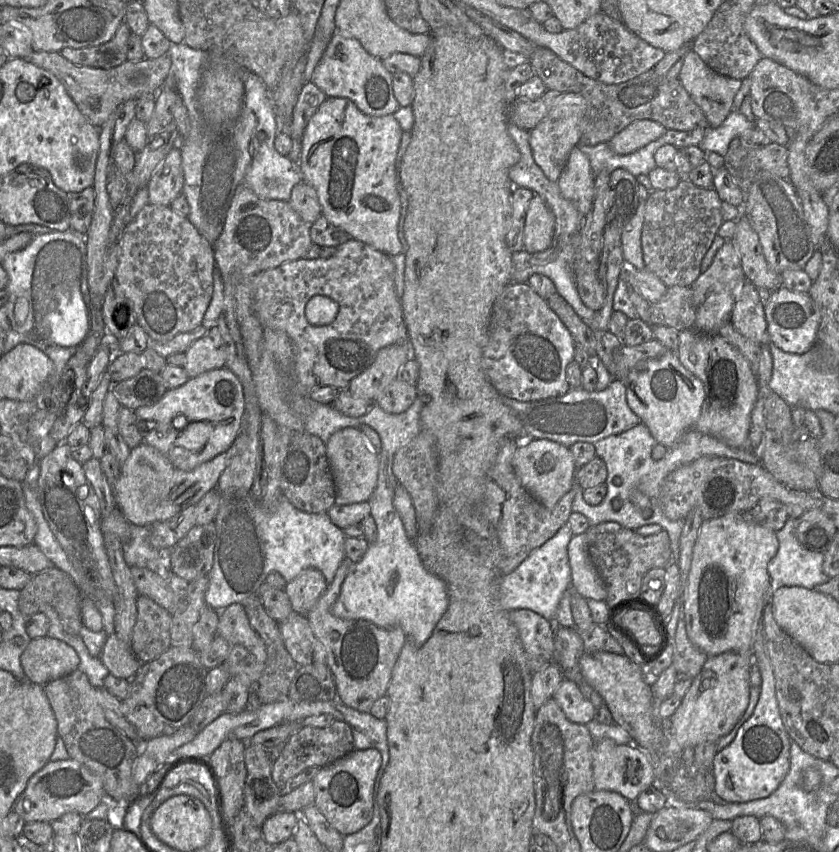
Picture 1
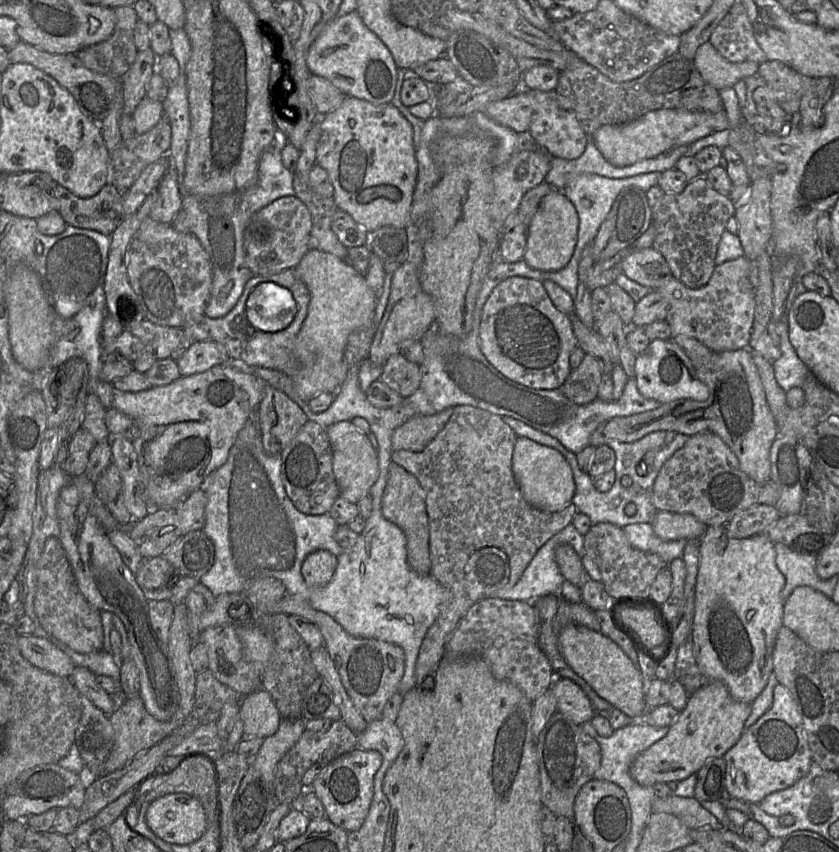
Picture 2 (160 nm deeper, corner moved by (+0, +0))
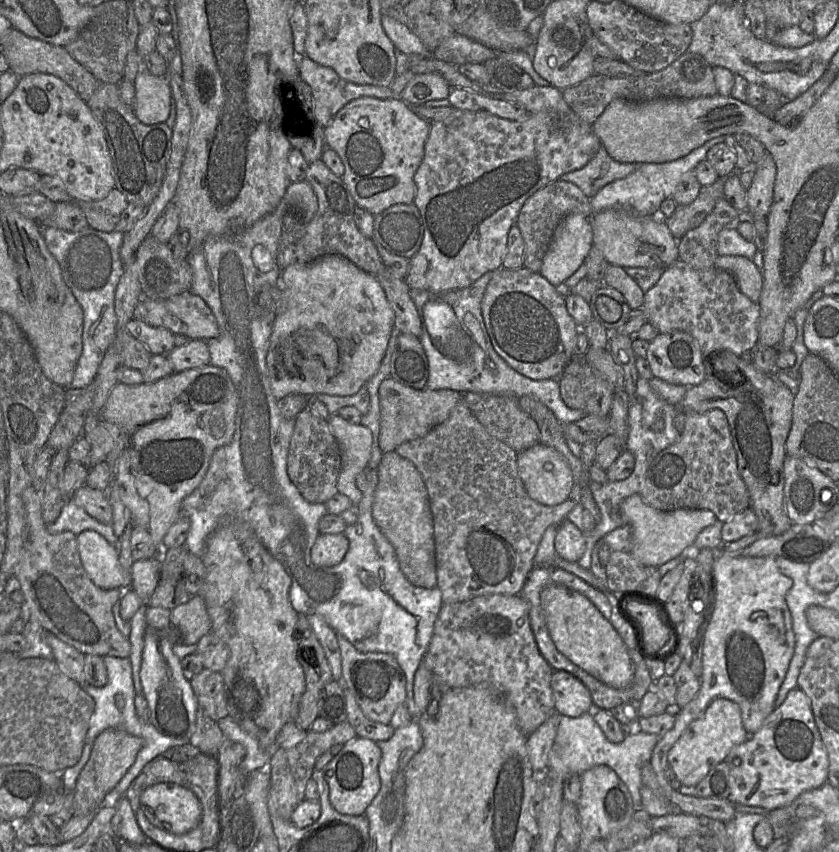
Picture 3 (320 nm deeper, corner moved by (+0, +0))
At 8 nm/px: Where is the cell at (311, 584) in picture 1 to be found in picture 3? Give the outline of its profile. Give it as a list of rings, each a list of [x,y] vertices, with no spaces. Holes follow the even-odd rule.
[[[344,533],[319,534],[311,548],[311,560],[320,567],[338,565],[344,558],[349,541]]]

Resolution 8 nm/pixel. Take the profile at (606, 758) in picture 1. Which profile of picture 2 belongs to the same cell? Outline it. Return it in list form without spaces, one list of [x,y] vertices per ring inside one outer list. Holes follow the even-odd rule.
[[[705,681],[689,696],[668,733],[637,755],[629,769],[631,777],[642,786],[653,786],[655,783],[678,782],[697,774],[707,760],[723,757],[738,742],[751,710],[750,703],[733,698],[721,681]]]

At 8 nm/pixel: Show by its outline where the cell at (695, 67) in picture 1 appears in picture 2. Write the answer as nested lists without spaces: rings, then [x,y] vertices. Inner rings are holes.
[[[710,42],[702,44],[697,49],[693,62],[704,81],[718,91],[733,87],[738,81],[757,73],[759,69],[757,62],[728,61]]]

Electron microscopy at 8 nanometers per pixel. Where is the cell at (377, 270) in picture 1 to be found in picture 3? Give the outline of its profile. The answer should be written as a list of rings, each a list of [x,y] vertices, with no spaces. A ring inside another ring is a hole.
[[[191,291],[167,299],[149,299],[142,297],[135,308],[135,316],[151,326],[165,328],[174,335],[183,334],[190,339],[210,340],[219,336],[217,321],[205,301]]]

